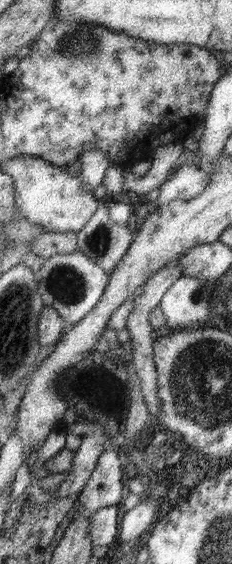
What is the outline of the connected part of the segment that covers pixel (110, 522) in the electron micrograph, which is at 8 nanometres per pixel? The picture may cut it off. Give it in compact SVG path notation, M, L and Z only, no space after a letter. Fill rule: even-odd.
M118 505L107 506L93 513L89 518L89 539L94 546L109 547L115 538L118 539L121 515L122 508Z

